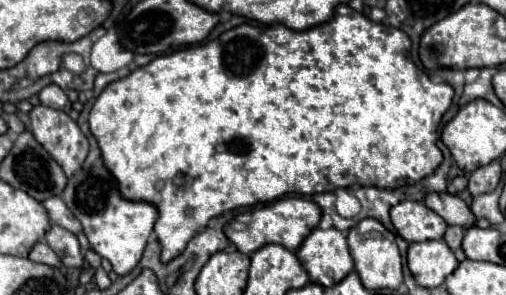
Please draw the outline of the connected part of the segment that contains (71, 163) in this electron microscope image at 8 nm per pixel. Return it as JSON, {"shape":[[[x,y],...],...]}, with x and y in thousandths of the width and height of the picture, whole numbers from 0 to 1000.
{"shape":[[[79,353],[63,366],[59,420],[71,475],[126,569],[134,603],[162,569],[174,529],[174,475],[134,386]]]}

